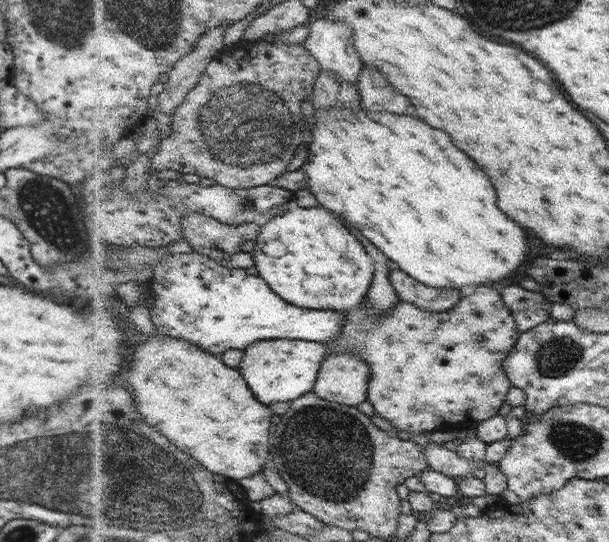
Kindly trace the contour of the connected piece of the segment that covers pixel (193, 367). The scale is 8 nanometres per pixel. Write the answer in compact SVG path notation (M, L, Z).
M158 333L158 337L138 347L134 363L126 371L126 377L130 383L134 383L132 387L136 391L136 399L140 401L140 413L148 415L152 427L160 427L160 433L164 433L180 450L190 453L210 471L239 481L264 472L266 463L272 457L270 437L274 411L254 395L255 391L252 391L244 374L239 368L230 367L222 355L217 356L187 339Z

